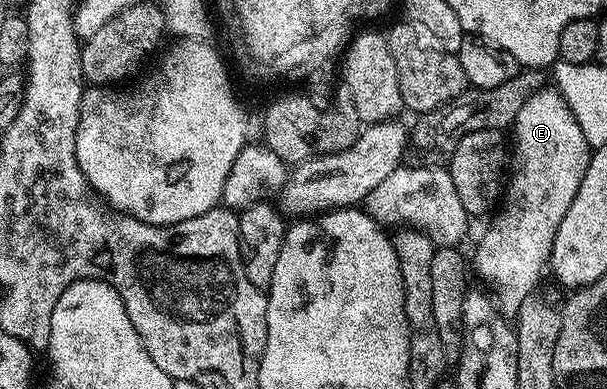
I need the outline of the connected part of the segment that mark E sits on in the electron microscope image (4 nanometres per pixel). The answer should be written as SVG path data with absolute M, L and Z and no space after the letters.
M556 88L535 91L523 108L519 108L519 116L515 116L511 133L511 173L503 191L503 205L492 215L493 223L478 240L473 258L471 254L471 262L477 265L478 276L486 282L482 283L491 291L502 314L513 320L519 312L519 304L523 304L531 291L538 289L542 281L541 273L546 273L551 248L555 244L555 232L559 232L559 224L563 224L563 216L567 216L567 208L571 208L571 200L575 200L579 184L583 184L583 176L587 176L591 147L567 100L563 100Z

